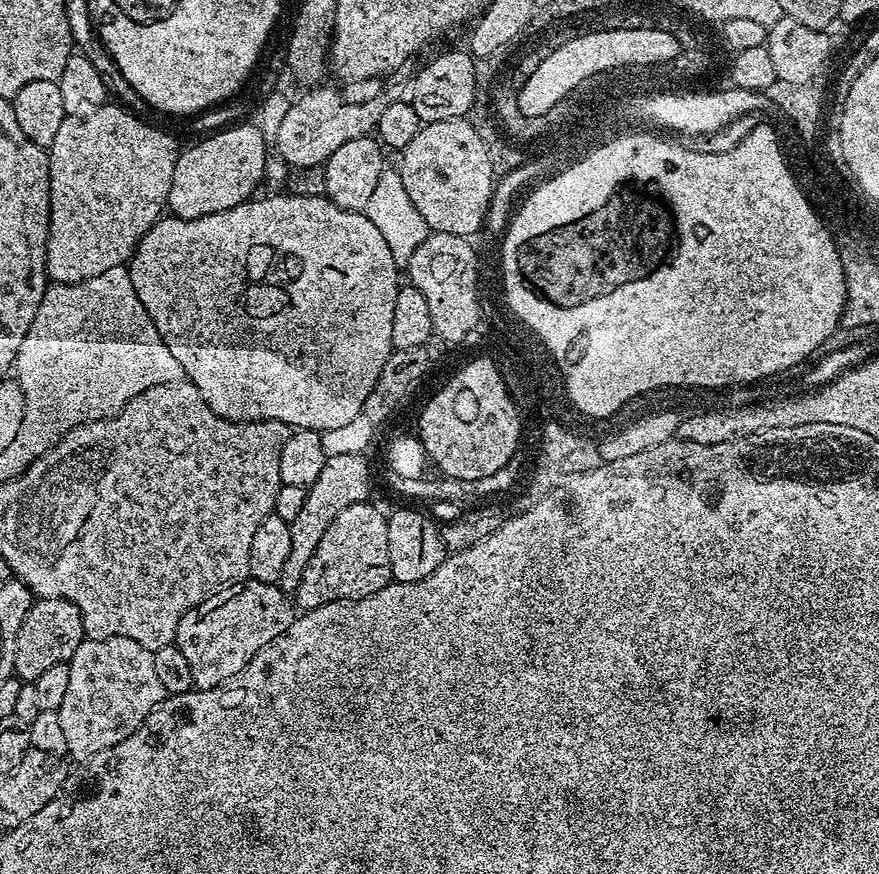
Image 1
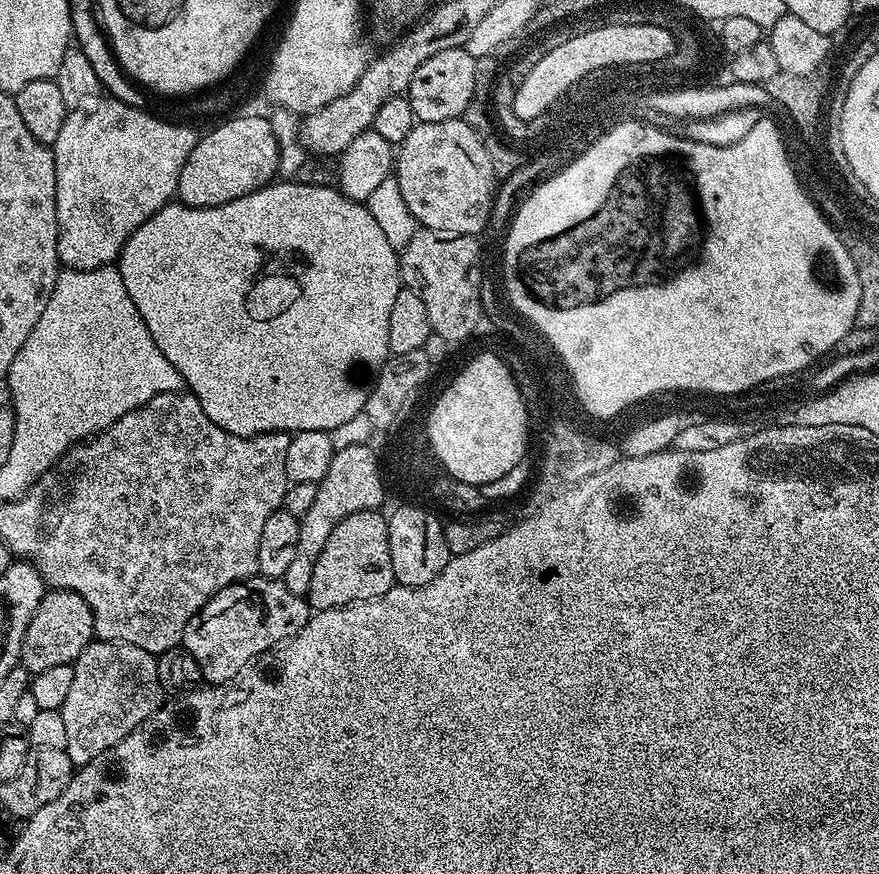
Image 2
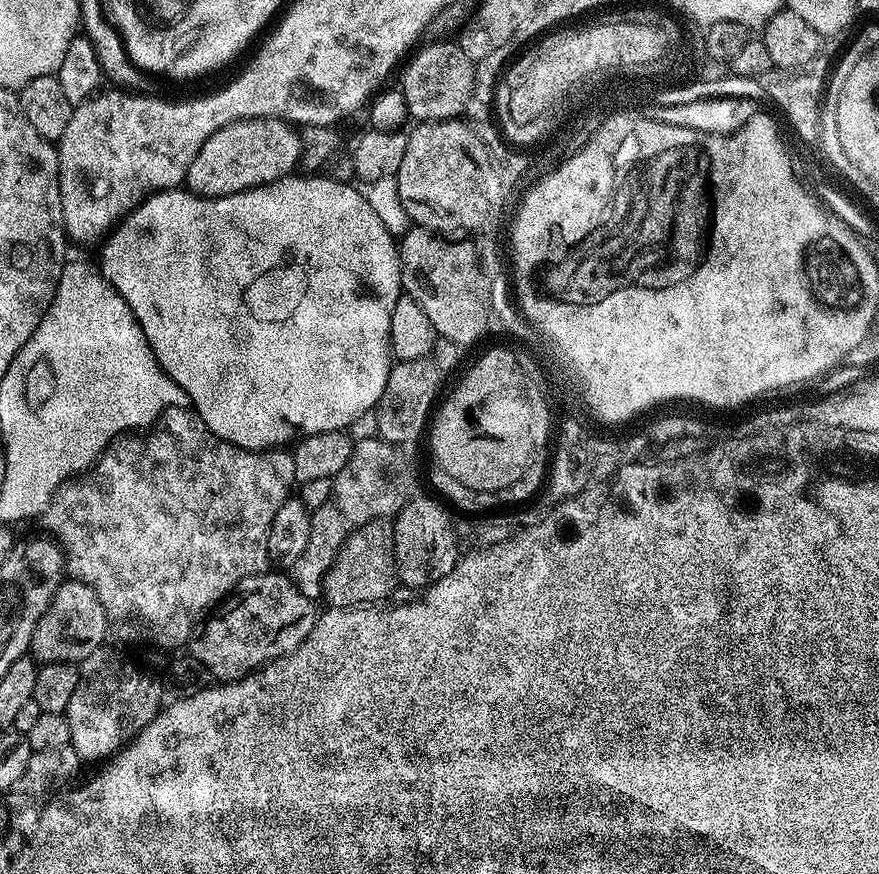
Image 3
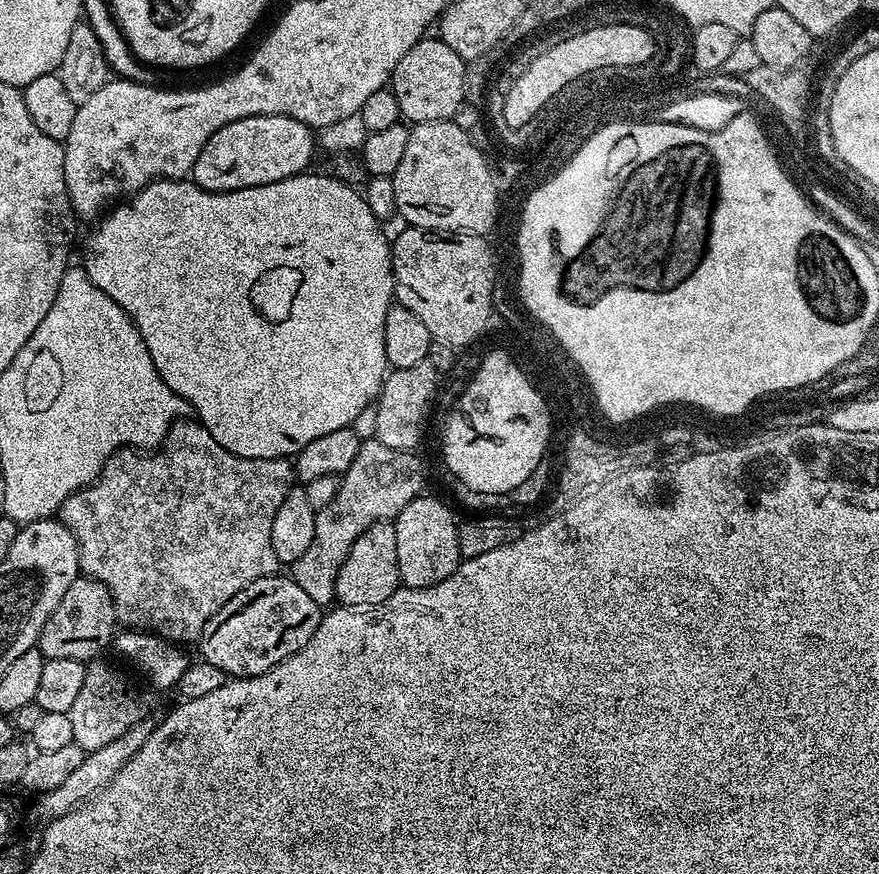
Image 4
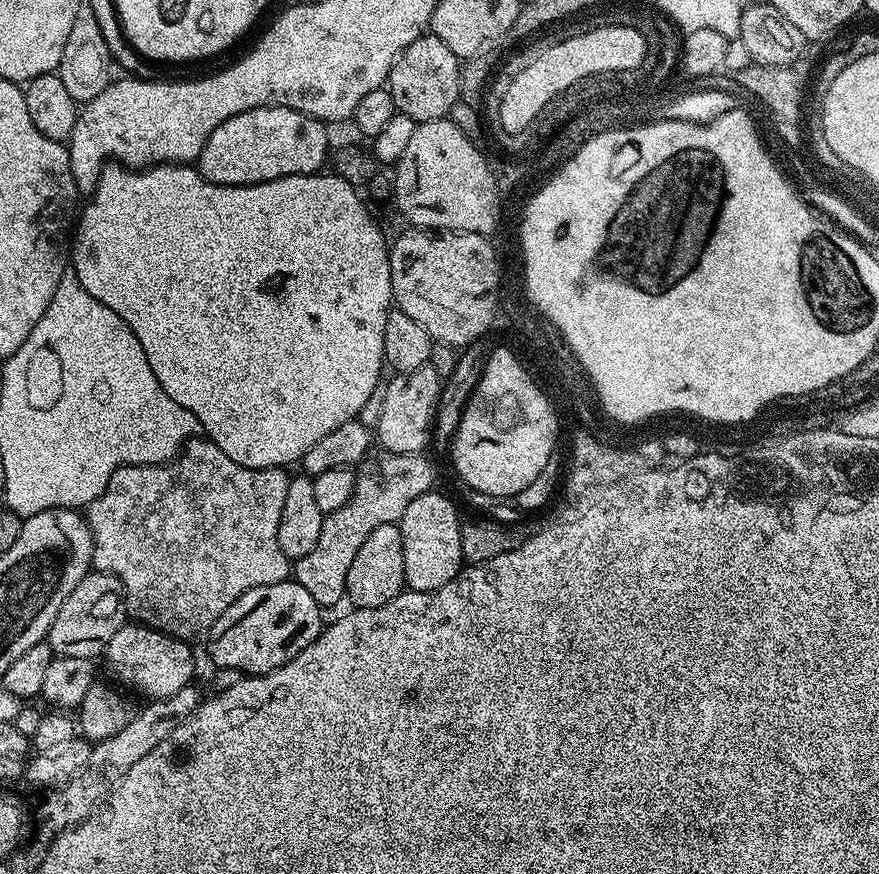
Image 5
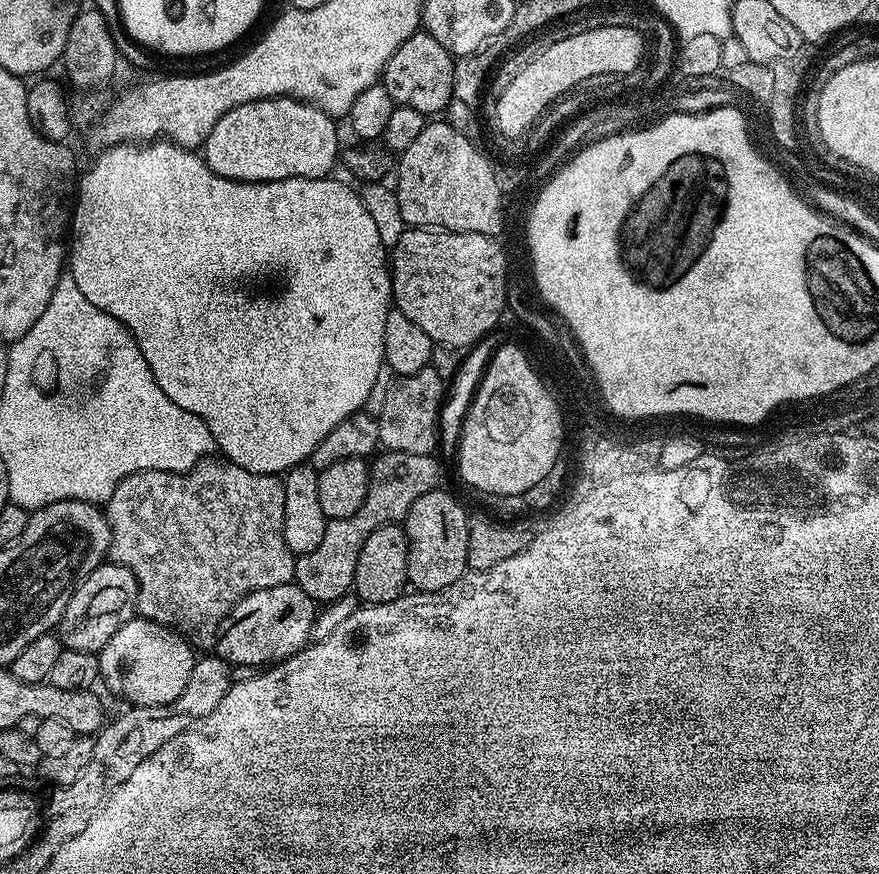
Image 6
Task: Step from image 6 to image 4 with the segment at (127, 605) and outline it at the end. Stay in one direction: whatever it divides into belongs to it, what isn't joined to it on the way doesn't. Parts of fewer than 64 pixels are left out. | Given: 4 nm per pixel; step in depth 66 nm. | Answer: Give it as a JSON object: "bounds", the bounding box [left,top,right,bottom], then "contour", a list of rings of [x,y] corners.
{"bounds":[38,578,117,662],"contour":[[[78,578],[70,586],[70,590],[62,594],[62,602],[58,602],[50,618],[46,618],[46,626],[42,626],[38,647],[45,660],[74,658],[91,662],[103,653],[100,651],[107,644],[109,647],[113,643],[117,628],[116,611],[108,587],[97,580]]]}

